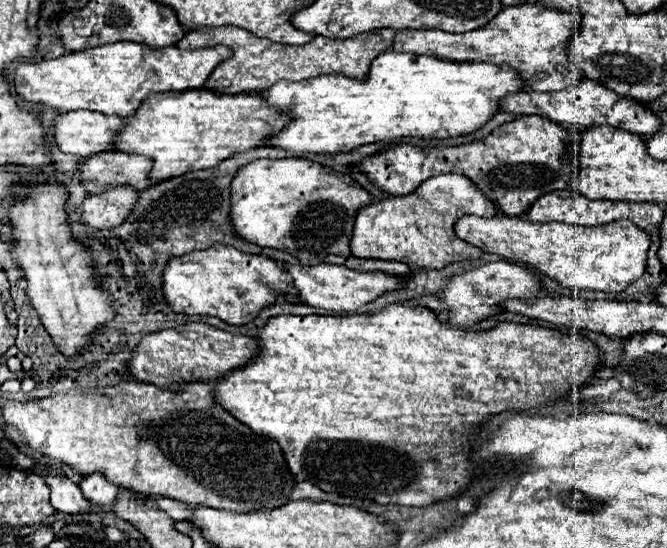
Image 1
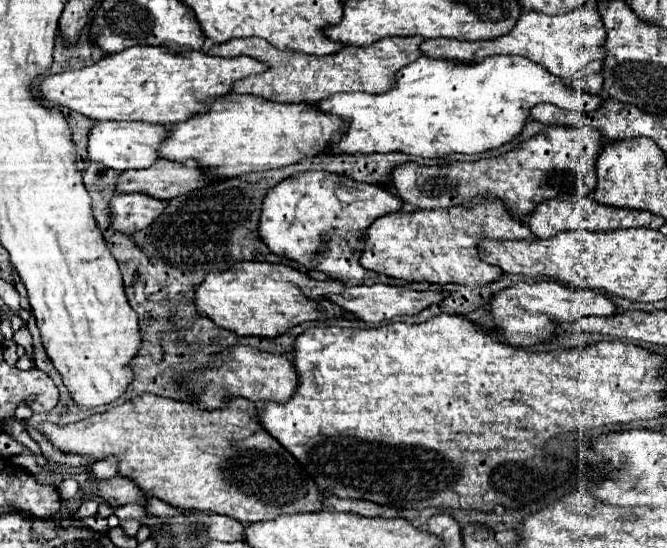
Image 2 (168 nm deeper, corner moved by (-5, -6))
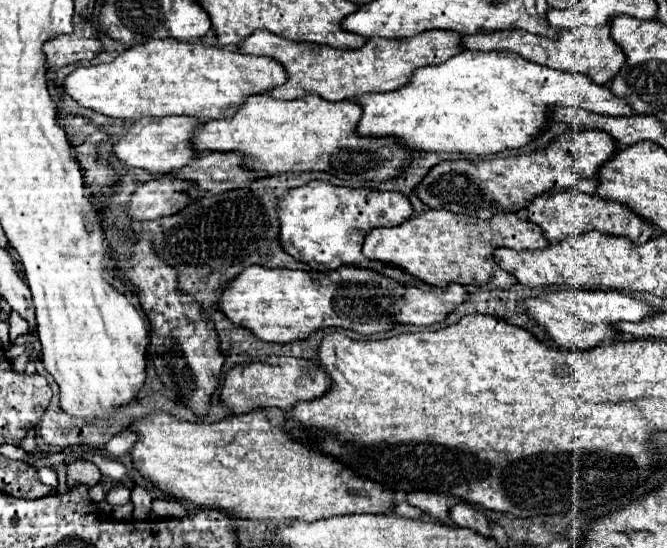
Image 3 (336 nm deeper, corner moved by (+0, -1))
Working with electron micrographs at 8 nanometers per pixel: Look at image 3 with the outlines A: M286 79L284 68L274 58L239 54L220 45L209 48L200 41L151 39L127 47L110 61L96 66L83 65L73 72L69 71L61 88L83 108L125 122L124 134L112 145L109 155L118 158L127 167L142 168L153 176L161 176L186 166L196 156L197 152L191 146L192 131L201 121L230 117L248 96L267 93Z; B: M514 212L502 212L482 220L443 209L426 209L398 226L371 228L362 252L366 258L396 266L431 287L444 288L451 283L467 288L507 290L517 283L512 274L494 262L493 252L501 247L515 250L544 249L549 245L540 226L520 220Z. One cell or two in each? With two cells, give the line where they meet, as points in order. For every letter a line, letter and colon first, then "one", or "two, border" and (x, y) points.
A: two, border (201, 120), (188, 115), (166, 115), (159, 117), (145, 116), (125, 122)
B: one

